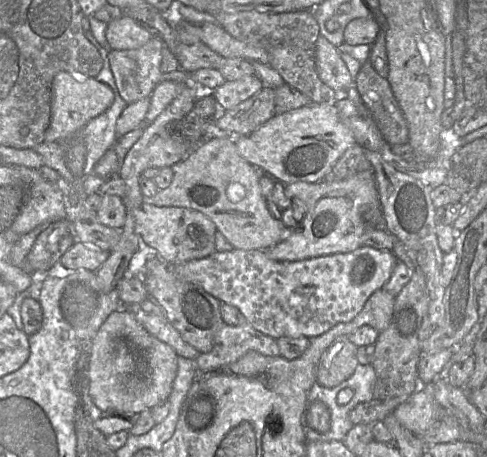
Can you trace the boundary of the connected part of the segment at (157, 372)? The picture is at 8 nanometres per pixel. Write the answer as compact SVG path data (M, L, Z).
M122 307L107 317L92 341L89 395L101 411L140 414L169 397L177 365L178 355L174 349L151 335L126 307Z

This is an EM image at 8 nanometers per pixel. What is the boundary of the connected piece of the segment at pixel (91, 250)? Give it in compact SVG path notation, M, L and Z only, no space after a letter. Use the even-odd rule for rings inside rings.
M82 242L74 243L60 258L60 265L68 271L87 269L96 272L109 257L110 251Z

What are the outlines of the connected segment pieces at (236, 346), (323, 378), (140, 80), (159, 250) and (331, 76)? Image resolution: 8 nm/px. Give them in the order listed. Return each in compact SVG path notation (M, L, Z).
M247 322L238 326L224 324L214 337L212 350L199 354L194 362L198 372L204 372L233 363L249 351L265 356L279 356L276 340Z
M347 336L336 338L321 356L316 383L333 388L349 379L360 364L356 356L357 348Z
M152 37L138 49L109 50L110 68L126 104L149 98L162 81L163 47L164 43L159 38Z
M146 201L136 209L135 232L143 242L156 251L156 255L169 265L205 258L216 251L217 228L210 218L200 211L183 207L159 207Z
M320 35L315 47L315 67L320 80L338 95L354 87L355 80L340 57L337 48Z

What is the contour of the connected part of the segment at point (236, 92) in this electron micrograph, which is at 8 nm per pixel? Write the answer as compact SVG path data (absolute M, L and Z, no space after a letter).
M252 75L234 81L225 81L213 90L213 95L220 105L220 111L230 110L258 93L263 87L262 81L256 75Z

